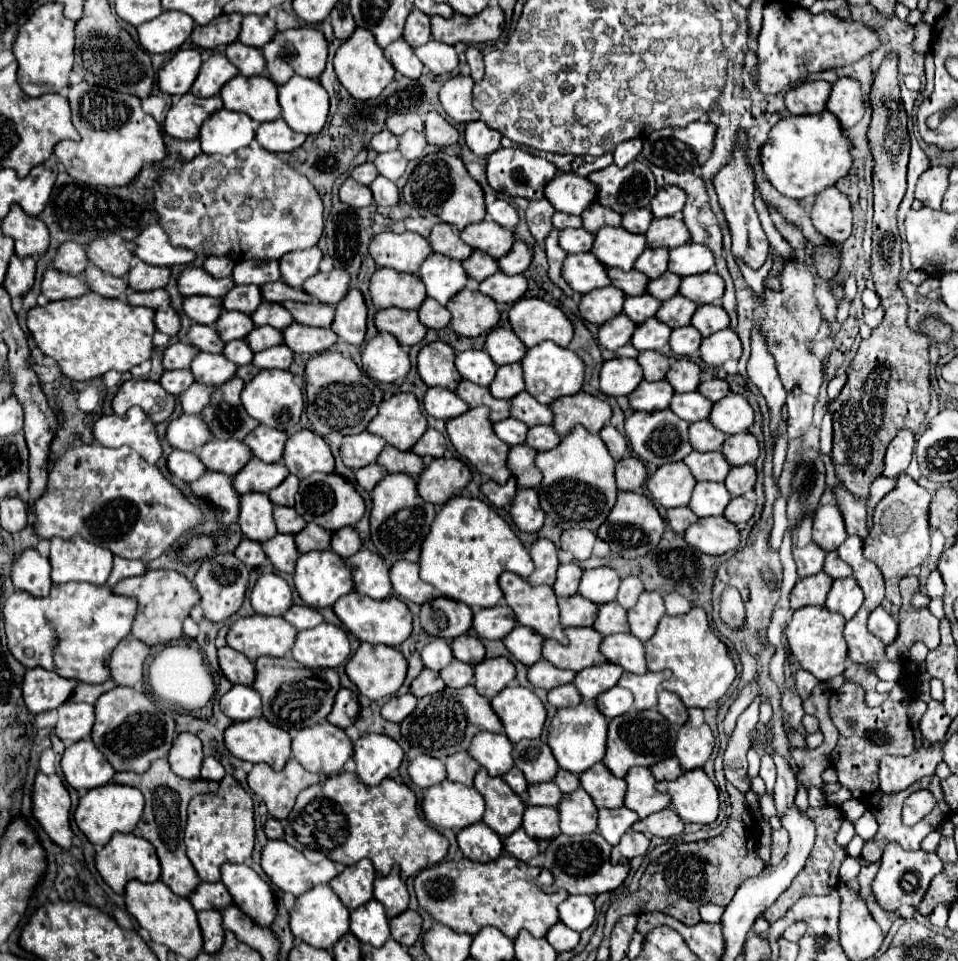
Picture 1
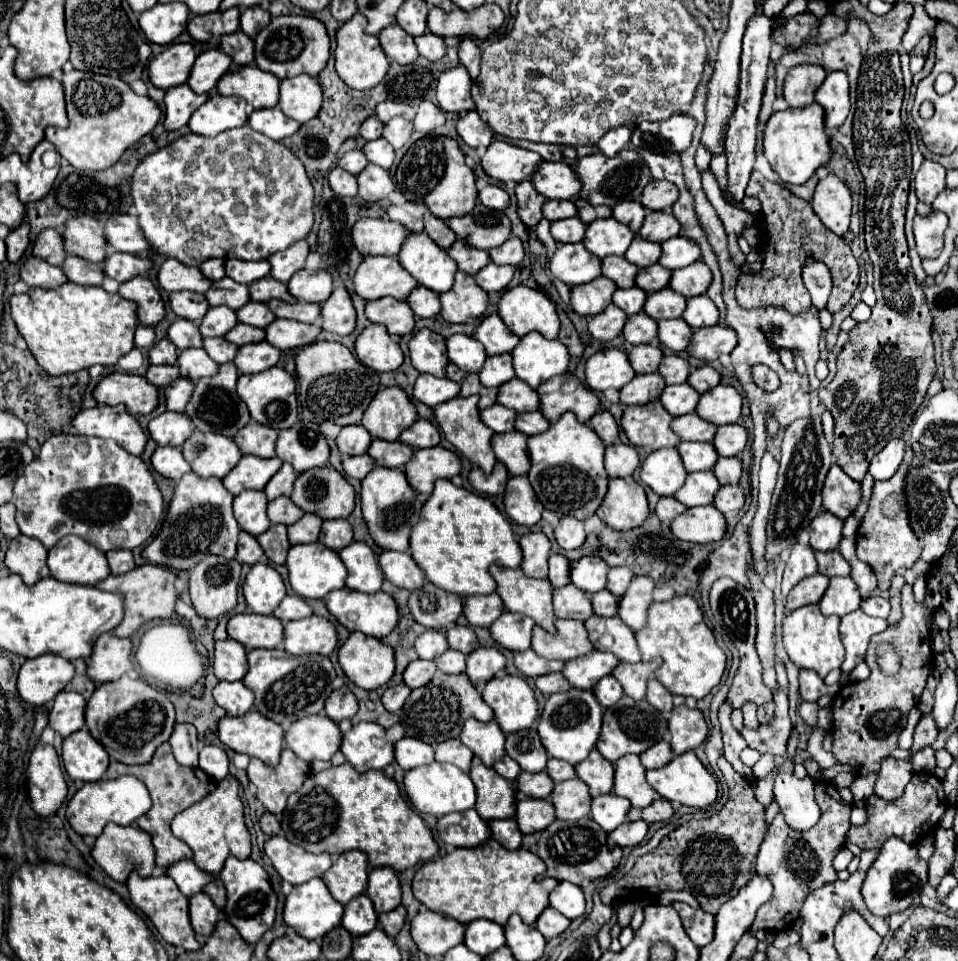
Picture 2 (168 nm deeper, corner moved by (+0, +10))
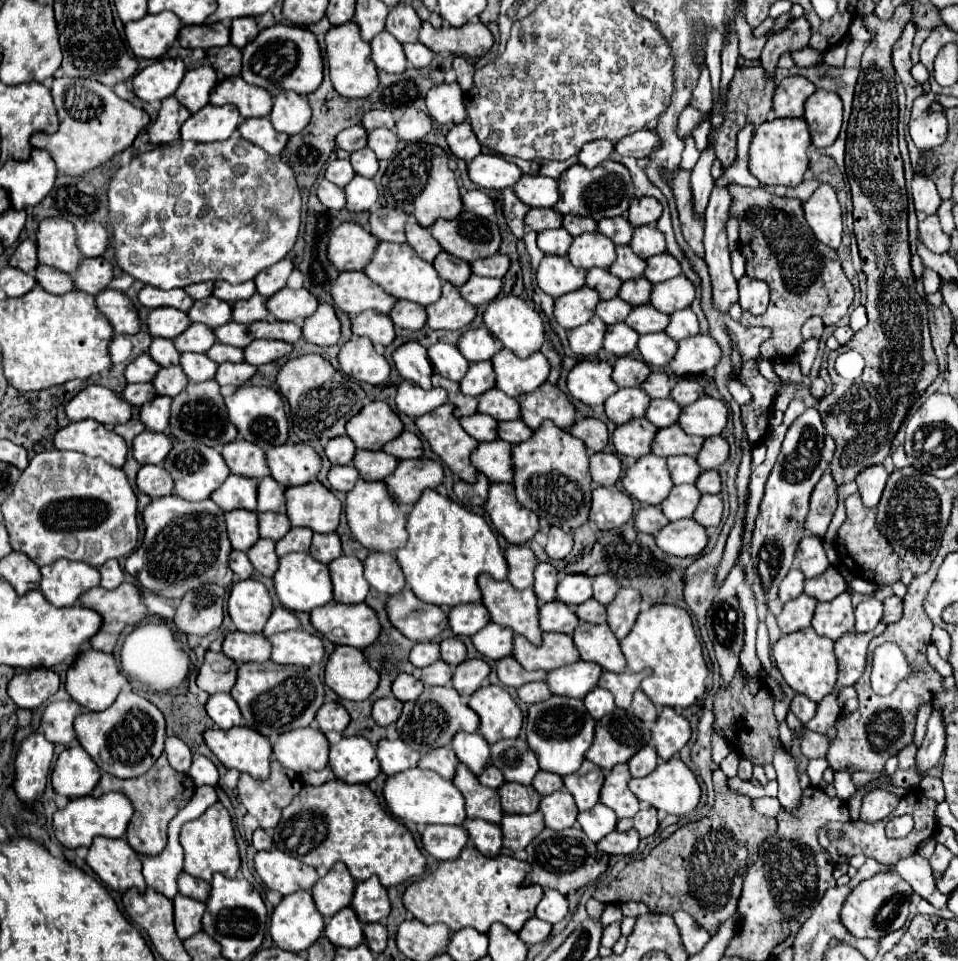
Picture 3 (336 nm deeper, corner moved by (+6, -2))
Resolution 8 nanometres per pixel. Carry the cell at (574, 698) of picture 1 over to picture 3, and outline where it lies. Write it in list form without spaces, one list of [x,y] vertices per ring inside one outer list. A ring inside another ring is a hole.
[[[529,682],[517,688],[517,696],[525,704],[535,704],[535,702],[543,702],[545,698],[551,698],[551,692],[545,686],[545,682]]]

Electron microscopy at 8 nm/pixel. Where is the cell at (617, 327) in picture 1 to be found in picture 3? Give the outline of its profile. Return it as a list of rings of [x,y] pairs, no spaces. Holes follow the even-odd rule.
[[[593,316],[587,324],[577,326],[569,332],[569,348],[577,356],[595,356],[603,348],[603,336],[605,336],[605,324],[601,318]]]

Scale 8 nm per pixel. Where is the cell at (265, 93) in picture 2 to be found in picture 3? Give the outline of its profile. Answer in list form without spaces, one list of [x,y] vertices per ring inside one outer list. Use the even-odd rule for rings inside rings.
[[[233,76],[221,80],[213,88],[209,102],[213,106],[233,104],[237,106],[243,118],[253,118],[253,116],[269,116],[273,98],[267,90],[261,90],[259,86],[249,86],[241,76]]]

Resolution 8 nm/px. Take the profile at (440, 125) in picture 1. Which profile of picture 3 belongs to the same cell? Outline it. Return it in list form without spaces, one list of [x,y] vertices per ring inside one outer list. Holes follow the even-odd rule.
[[[415,108],[405,110],[401,120],[397,120],[397,136],[407,142],[427,136],[429,130],[431,130],[431,118],[425,112],[419,112]]]

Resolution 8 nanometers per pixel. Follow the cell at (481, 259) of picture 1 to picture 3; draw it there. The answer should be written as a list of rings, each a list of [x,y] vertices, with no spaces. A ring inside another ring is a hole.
[[[439,252],[437,258],[433,260],[433,268],[437,270],[439,278],[445,280],[445,282],[451,282],[453,286],[463,286],[467,282],[467,278],[471,276],[471,270],[469,270],[469,264],[467,262],[461,262],[457,258],[453,258],[451,254],[447,252]]]

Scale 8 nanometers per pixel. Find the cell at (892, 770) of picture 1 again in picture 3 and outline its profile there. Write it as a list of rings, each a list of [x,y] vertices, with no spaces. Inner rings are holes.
[[[871,790],[865,798],[863,798],[863,806],[861,806],[861,814],[859,820],[861,822],[877,822],[887,818],[899,804],[899,798],[887,790]]]

